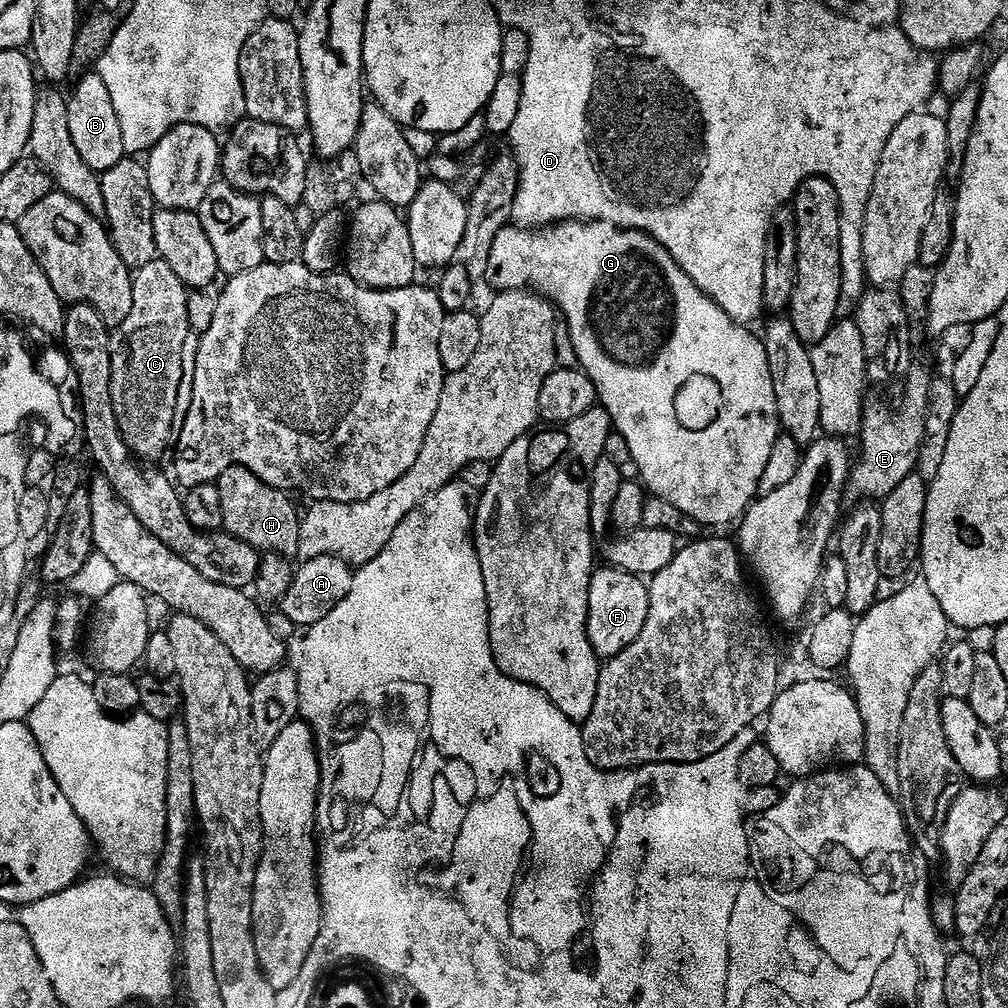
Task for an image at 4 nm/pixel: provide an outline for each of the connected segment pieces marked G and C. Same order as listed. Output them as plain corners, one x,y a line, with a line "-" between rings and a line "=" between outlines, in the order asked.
570,220
539,230
509,226
501,230
498,238
494,238
494,250
490,250
486,280
496,287
497,293
531,290
555,305
563,323
570,330
574,350
578,350
580,368
594,382
599,407
607,410
615,431
620,432
622,438
626,438
626,446
630,446
630,454
634,454
634,462
640,471
639,479
655,499
670,502
670,506
696,520
701,526
728,524
731,520
736,522
743,517
748,507
757,499
758,482
762,482
766,461
770,459
770,450
774,450
774,442
782,435
766,350
761,337
751,336
745,325
733,322
706,293
700,291
700,287
685,274
682,266
674,262
672,255
653,236
647,236
645,232
634,232
631,228
616,228
613,224
603,224
601,220
=
157,258
135,273
132,293
134,306
130,306
130,314
114,332
120,345
112,348
112,401
126,446
137,460
152,462
148,460
158,459
167,448
169,451
178,424
176,408
181,407
182,350
190,335
190,292
182,278

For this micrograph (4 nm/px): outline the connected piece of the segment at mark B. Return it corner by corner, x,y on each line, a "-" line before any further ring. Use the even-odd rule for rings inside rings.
84,74
68,100
68,117
70,118
70,138
74,138
74,146
78,154
82,154
82,162
90,166
97,174
109,172
118,162
126,159
122,142
122,125
118,123
118,114
114,111
114,102
110,98
110,90
106,90
106,82
98,74

